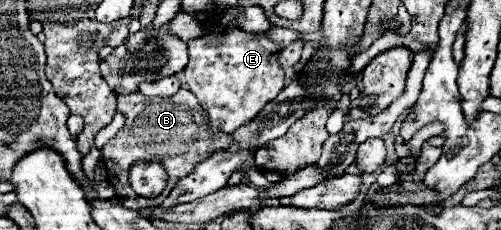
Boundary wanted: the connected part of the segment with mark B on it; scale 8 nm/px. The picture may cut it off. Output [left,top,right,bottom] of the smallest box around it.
[102,90,230,208]

